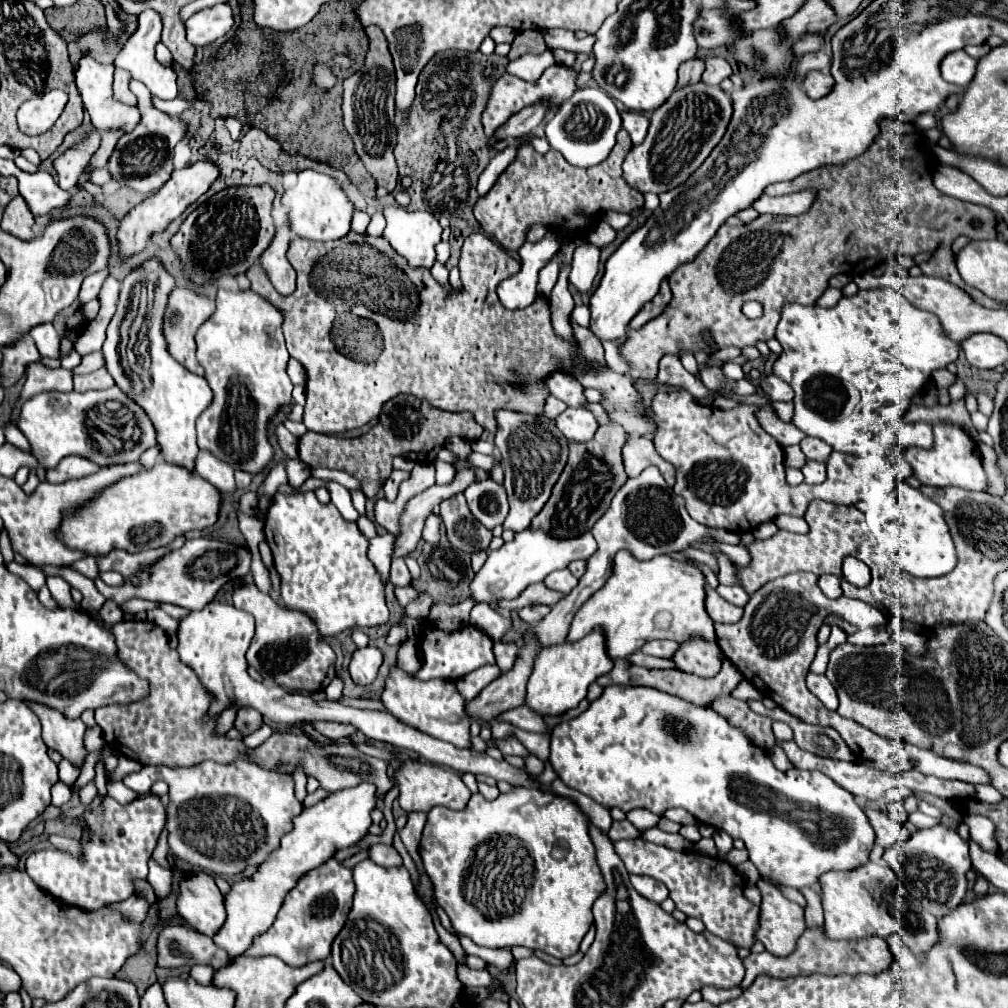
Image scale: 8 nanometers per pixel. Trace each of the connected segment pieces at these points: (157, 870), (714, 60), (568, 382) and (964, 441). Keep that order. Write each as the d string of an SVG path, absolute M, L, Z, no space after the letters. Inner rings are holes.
M150 859L150 873L148 873L148 883L152 885L157 897L165 898L168 896L168 893L171 892L172 882L174 877L174 871L172 868L160 867L158 863L154 863Z
M710 57L706 59L706 71L702 73L702 83L706 85L720 85L722 79L730 77L732 69L722 57Z
M555 372L546 378L545 384L551 395L568 403L568 407L582 407L586 403L582 395L582 385L571 375Z
M938 421L934 423L934 447L932 449L920 449L920 447L906 447L902 449L894 445L888 451L887 459L902 454L902 457L910 463L914 477L922 485L932 487L962 487L966 491L984 491L986 489L986 475L980 463L980 451L976 441L958 425L952 421Z

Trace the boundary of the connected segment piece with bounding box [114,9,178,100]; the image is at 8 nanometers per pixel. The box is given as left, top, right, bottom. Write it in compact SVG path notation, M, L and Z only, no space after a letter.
M147 9L140 13L138 29L124 43L124 47L120 49L114 65L118 65L120 69L126 69L134 79L142 81L150 89L152 95L156 95L163 100L173 100L178 96L177 74L174 73L172 67L164 67L162 63L158 63L158 59L154 55L154 45L160 41L160 31L162 31L162 17L156 11Z

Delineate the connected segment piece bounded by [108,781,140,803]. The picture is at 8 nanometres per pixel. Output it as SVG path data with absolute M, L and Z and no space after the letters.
M122 781L108 785L108 795L110 795L112 799L116 799L118 803L130 803L130 801L134 801L136 797L140 797L136 791L132 793L130 789L126 789L126 785L122 785Z

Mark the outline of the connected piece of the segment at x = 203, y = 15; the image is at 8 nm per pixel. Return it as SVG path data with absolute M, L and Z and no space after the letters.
M220 3L208 9L194 13L186 25L186 39L194 47L204 47L230 31L234 23L234 14L229 4Z

